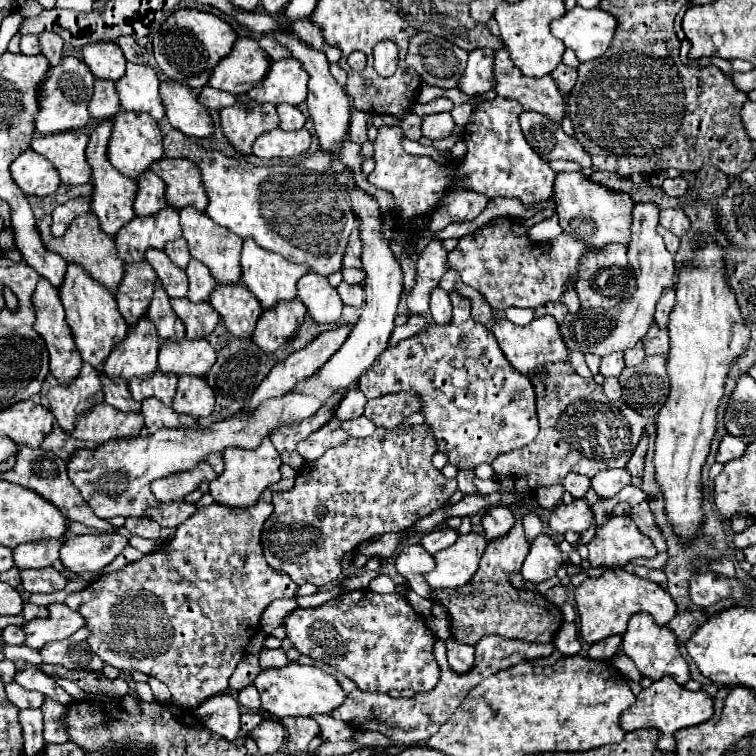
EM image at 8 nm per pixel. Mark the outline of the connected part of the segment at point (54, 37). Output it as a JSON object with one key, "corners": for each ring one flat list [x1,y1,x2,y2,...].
{"corners":[[41,32,39,34,39,42,41,42,41,52,47,56,49,64,55,66,61,62,61,52,63,52,63,38,59,34,53,32]]}

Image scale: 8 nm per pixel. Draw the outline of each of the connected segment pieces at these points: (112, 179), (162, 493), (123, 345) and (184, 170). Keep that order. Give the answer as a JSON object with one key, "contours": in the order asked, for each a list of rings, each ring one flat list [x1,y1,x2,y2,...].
{"contours":[[[105,118,91,134,91,140,87,144,87,162,93,168,93,212,97,214,103,232,107,232,109,236,115,236,115,232,125,226,127,222,131,222,135,218,133,212,133,198,137,196,137,182,133,182,131,178,125,178,117,168,113,168,113,164,107,158,107,146,109,146,109,138,113,132,113,118]],[[205,462,205,464,199,464,195,470,179,472,151,482,151,490,159,502,181,502,181,498,197,490,201,482,211,482,213,478,217,478,217,474]],[[145,318,135,328,127,330,127,338,113,348,113,354,103,364,103,374,109,378,145,378,157,370,159,336,155,326]],[[177,158,177,160,161,160,153,166,153,170,161,176,161,180,167,184,165,198,169,206,181,210,185,206,193,206,195,210,205,212,205,206,209,204,205,186,201,186,201,170,197,164]]]}

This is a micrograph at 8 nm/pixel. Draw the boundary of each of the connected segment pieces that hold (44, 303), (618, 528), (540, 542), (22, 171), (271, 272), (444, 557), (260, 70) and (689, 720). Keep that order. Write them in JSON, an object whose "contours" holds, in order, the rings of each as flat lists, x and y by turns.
{"contours":[[[41,278,35,292,33,292,33,304,37,308,37,320,35,320,35,330,43,336,47,350,49,350,49,364,51,364,51,376,57,380,59,386,69,386,73,378,77,378,83,362,77,352,77,346,73,342,73,336,69,332,69,324,65,322,65,310,59,300,59,292,45,280]],[[613,516,603,528,597,530,595,538,589,542,589,562,597,566,627,566,631,558,651,558,657,554,653,542,641,534,631,520,631,516]],[[539,534,523,562,521,576,529,582,545,582,547,578,555,576,561,564,563,558,561,558,559,544,551,536]],[[33,148,17,156,17,160,11,164,11,176,27,196,53,194,61,184,53,164,41,158]],[[251,238,243,242,243,252,241,252,241,268,243,268,243,284,255,294,257,300,293,300,297,298,297,280,309,272,309,266,305,264,293,264,287,262,283,256,259,248]],[[479,532,459,536,457,542,435,554,435,570,425,576,431,588,461,588,479,568,489,538]],[[237,38,229,58,223,58,209,78,209,86,243,94,257,86,271,66,271,58,261,50,259,42,253,38]],[[665,676,657,682,653,682,649,688,641,690,641,694,637,696,635,704,631,708,627,708,621,714,621,726,625,732,637,730,637,728,659,728,661,730,661,738,657,742,659,750,669,752,675,746,675,732,681,728,689,728,693,724,701,724,705,720,709,720,713,716,713,698,699,690,699,692,691,692,685,686,679,686,677,682,673,682,673,678]]]}

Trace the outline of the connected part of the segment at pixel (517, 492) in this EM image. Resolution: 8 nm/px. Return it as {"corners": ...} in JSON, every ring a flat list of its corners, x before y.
{"corners":[[569,360,557,362,545,368,545,374,531,374,529,376,535,396,537,396,537,416,541,434,521,450,511,450,497,456,491,464,495,470,495,480,499,482,499,490,493,494,465,494,457,504,445,504,437,508,433,514,417,520,415,526,403,530,403,538,413,538,417,534,431,532,445,518,451,516,473,516,483,514,489,506,515,506,533,504,537,498,539,488,561,484,565,474,577,472,593,478,601,470,609,468,625,468,629,462,643,430,651,424,649,418,631,410,623,400,609,400,601,386,593,380,581,378]]}

